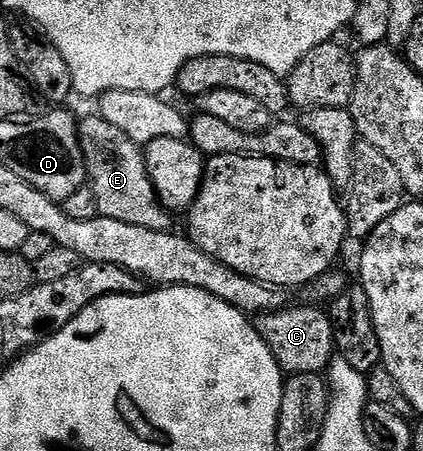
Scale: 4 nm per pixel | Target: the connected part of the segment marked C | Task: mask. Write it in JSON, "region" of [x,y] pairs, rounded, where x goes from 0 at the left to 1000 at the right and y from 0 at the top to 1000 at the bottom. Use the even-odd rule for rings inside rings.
{"region":[[[686,676],[662,690],[629,690],[610,696],[603,707],[608,736],[622,747],[631,774],[650,792],[676,834],[707,827],[745,827],[757,831],[775,825],[778,807],[792,794],[787,732],[775,696],[749,676]]]}

